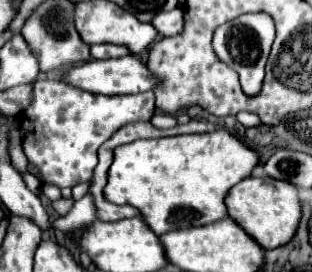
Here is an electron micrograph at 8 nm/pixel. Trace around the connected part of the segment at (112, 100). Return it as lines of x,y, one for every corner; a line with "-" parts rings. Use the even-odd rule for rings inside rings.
38,78
32,102
24,110
20,126
22,148
28,162
38,170
44,184
58,188
88,182
98,162
98,148
124,124
150,120
154,114
154,92
104,96
80,90
54,78

